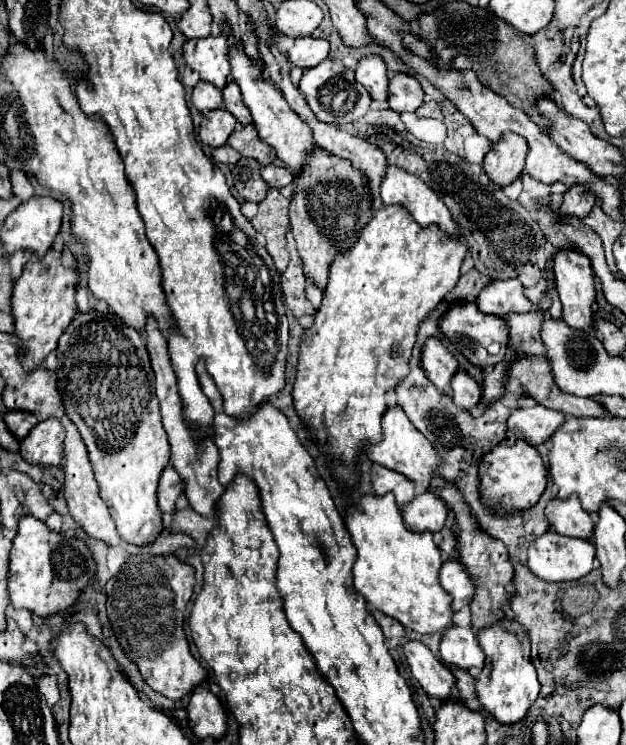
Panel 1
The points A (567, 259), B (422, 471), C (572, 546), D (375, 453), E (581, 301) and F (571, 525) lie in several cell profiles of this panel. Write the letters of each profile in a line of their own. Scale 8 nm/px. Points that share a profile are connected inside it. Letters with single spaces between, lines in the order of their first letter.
A E
B D
C
F

